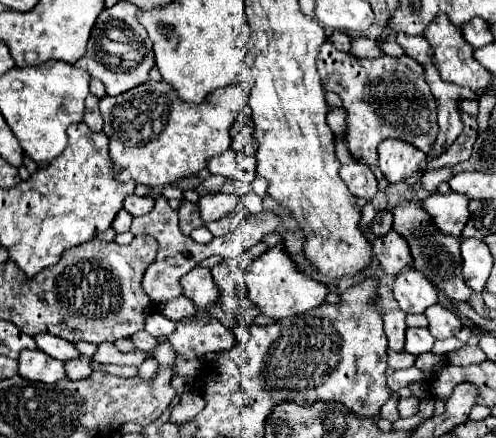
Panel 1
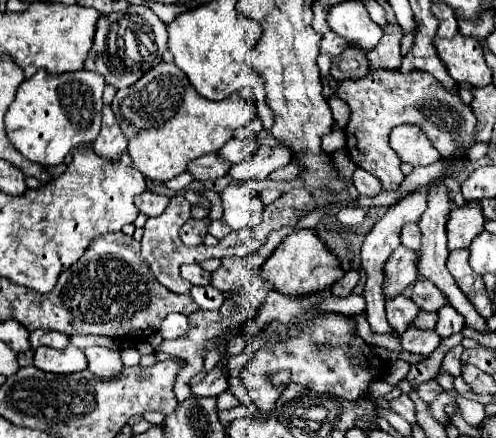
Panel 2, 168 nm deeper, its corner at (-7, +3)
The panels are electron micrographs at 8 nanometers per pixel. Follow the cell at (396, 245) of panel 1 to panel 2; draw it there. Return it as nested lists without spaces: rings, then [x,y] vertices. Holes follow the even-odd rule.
[[[406,224],[404,228],[402,228],[402,236],[400,236],[400,240],[402,240],[402,244],[404,246],[408,246],[410,250],[418,250],[420,248],[420,228],[418,228],[418,224]]]

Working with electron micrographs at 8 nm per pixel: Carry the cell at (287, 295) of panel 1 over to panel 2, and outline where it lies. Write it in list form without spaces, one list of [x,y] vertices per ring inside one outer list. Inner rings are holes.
[[[294,230],[262,266],[262,278],[274,284],[284,294],[312,294],[312,290],[328,290],[336,280],[344,276],[340,260],[326,248],[314,230]]]

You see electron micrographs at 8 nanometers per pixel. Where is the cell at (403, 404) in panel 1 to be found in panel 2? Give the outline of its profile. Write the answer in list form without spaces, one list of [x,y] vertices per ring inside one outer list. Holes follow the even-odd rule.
[[[430,380],[430,382],[424,382],[424,384],[416,386],[416,392],[424,402],[432,402],[442,392],[442,388],[440,388],[440,384],[436,380]]]

